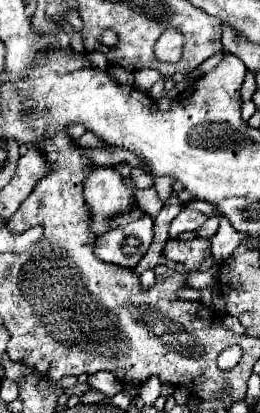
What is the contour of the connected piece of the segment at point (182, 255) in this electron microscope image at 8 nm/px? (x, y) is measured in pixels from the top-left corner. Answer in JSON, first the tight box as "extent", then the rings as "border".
{"extent":[162,238,210,270],"border":[[[194,238],[194,240],[168,240],[164,244],[162,256],[180,264],[186,264],[190,270],[196,270],[200,262],[208,256],[210,242],[204,238]]]}

